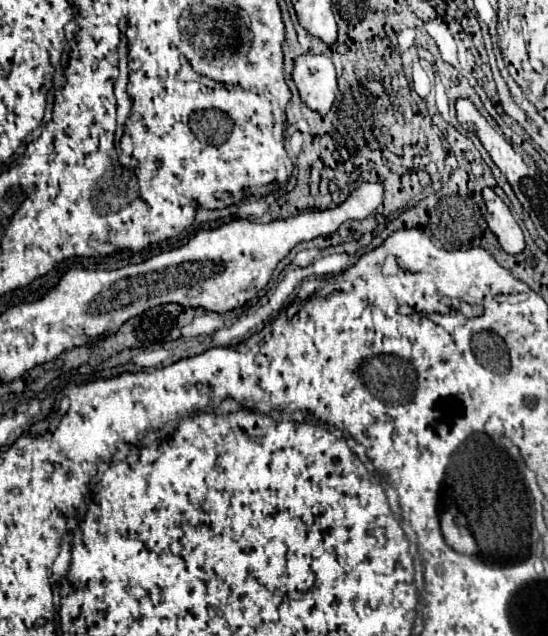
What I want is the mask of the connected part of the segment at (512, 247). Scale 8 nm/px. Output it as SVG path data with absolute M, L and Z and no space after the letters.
M491 187L483 189L483 201L487 205L487 223L489 229L497 235L501 247L511 253L511 255L519 255L525 249L525 241L523 241L523 231L517 225L515 217L511 215L509 207L503 203L503 199L499 199L495 195L495 191Z

